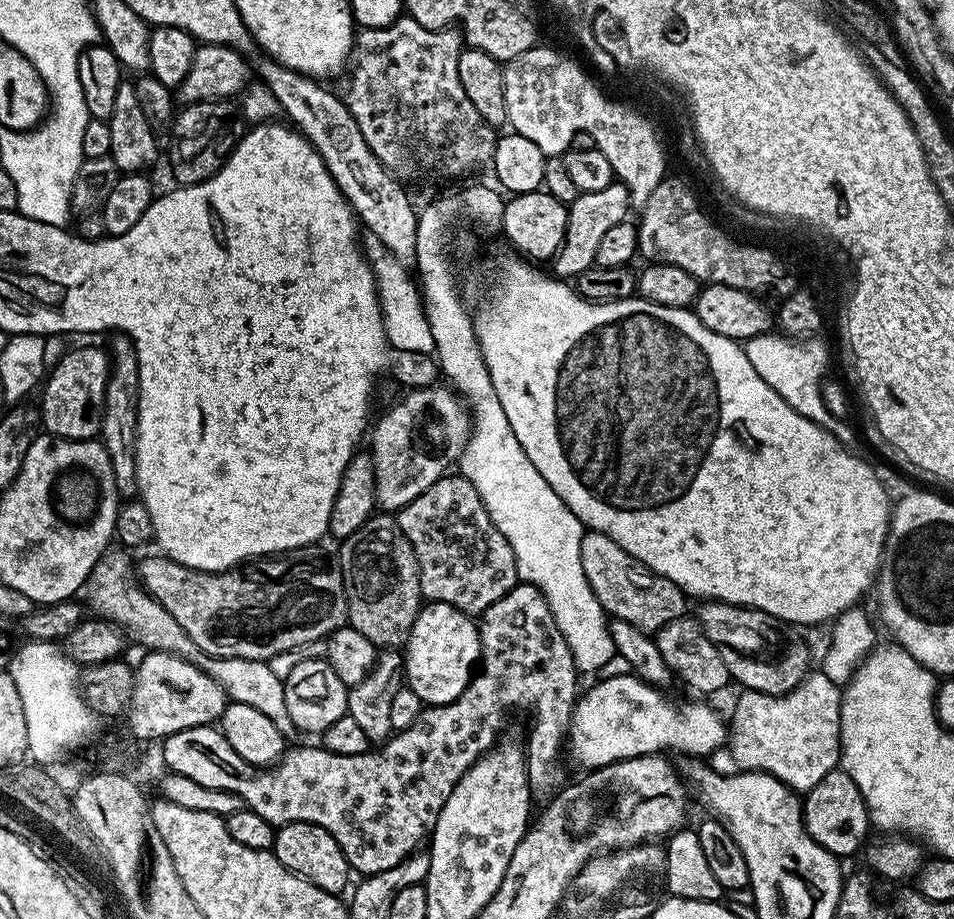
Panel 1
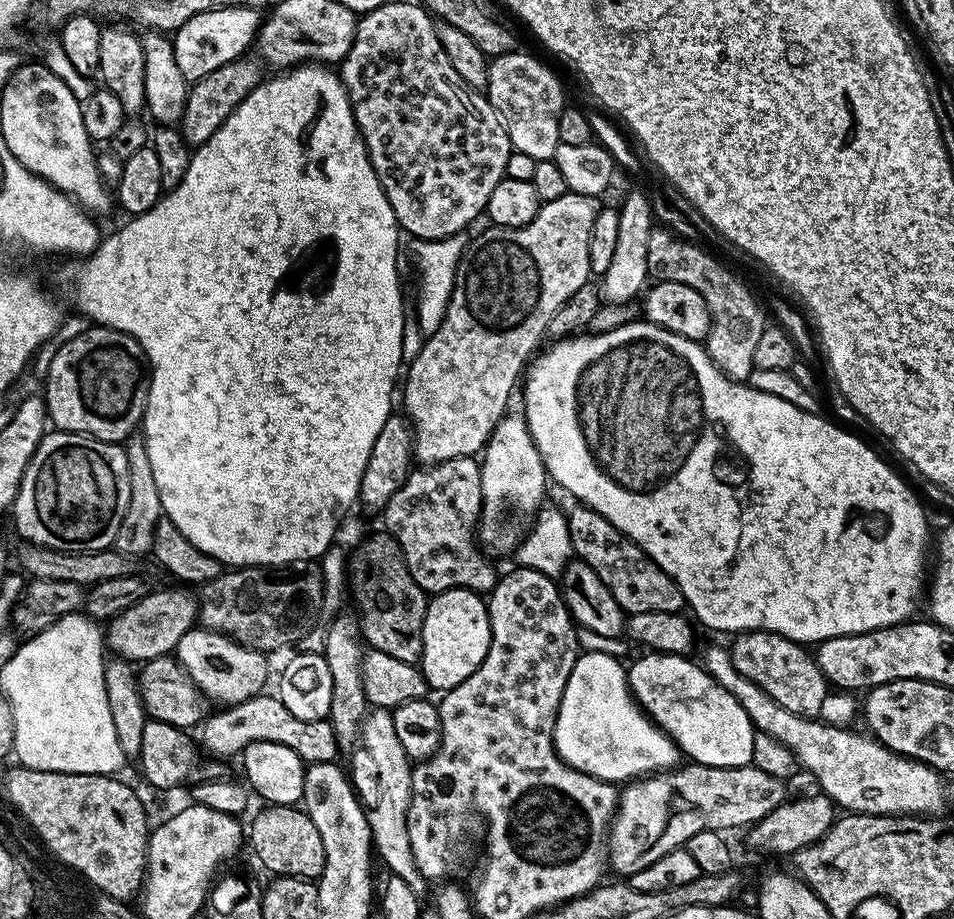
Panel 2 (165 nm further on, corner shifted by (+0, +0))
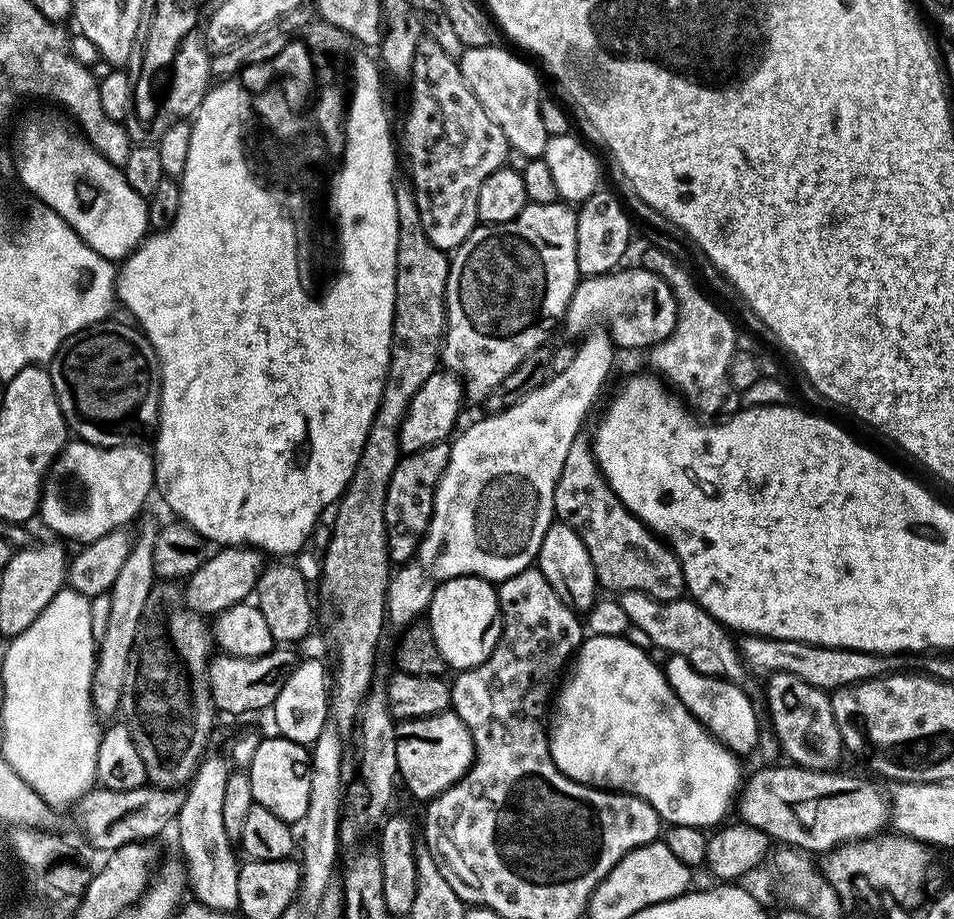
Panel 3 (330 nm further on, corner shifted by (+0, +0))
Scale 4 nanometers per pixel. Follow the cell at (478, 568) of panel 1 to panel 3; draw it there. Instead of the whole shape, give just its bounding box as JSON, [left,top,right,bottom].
[386,442,451,565]

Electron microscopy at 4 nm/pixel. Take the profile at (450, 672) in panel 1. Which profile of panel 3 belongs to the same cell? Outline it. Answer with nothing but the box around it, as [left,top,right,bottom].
[426,576,500,669]

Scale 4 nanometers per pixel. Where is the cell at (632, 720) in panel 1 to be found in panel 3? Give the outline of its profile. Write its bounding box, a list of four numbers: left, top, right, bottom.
[663,656,761,754]

